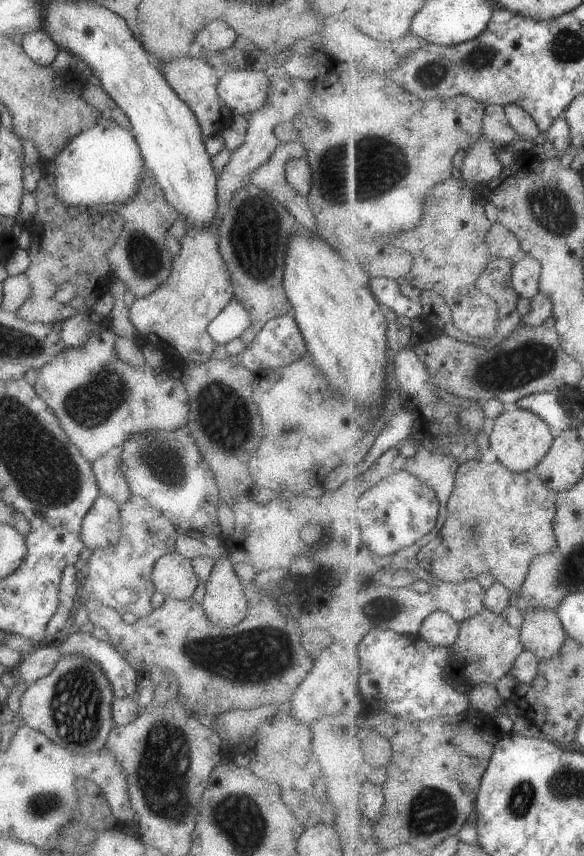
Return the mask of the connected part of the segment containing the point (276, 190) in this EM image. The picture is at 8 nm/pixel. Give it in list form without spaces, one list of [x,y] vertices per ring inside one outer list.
[[[299,138],[291,140],[291,142],[278,143],[271,158],[249,174],[247,183],[260,188],[279,204],[282,204],[300,224],[300,227],[313,234],[317,231],[317,225],[306,199],[297,194],[295,189],[285,180],[286,159],[303,159],[306,158],[305,154],[306,150]]]

